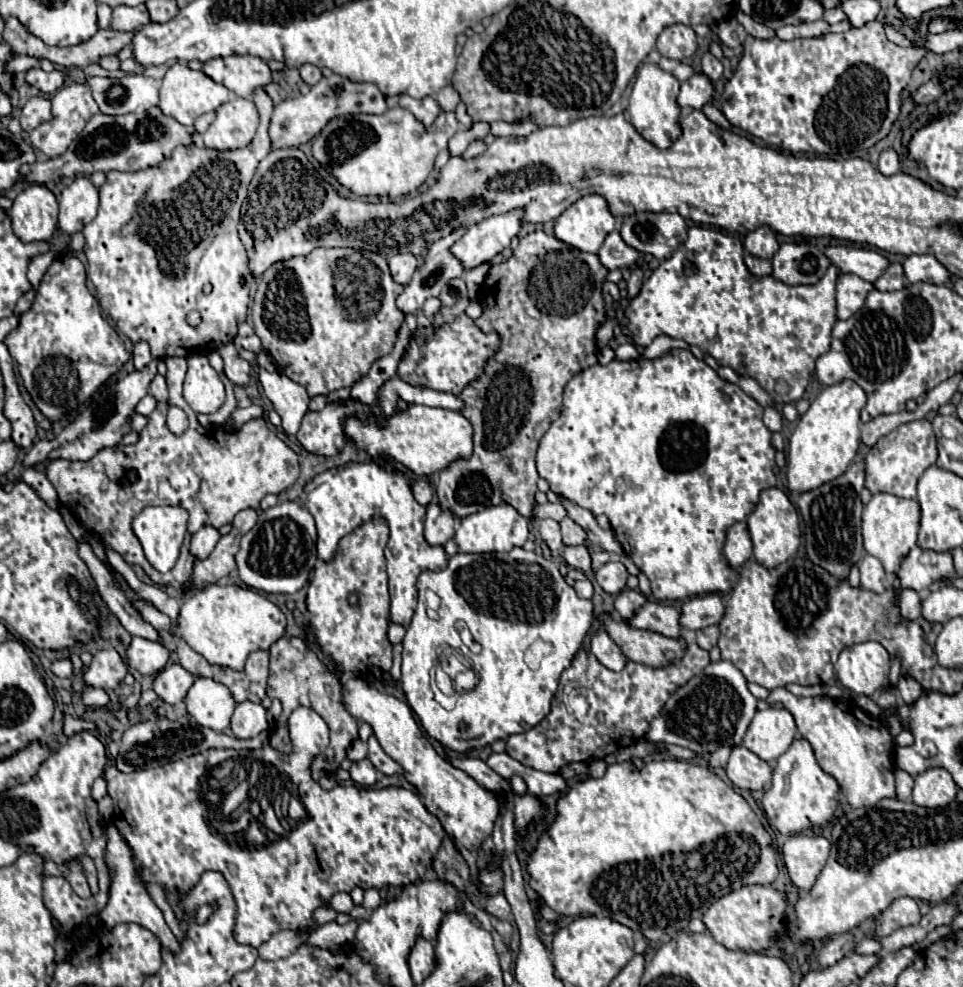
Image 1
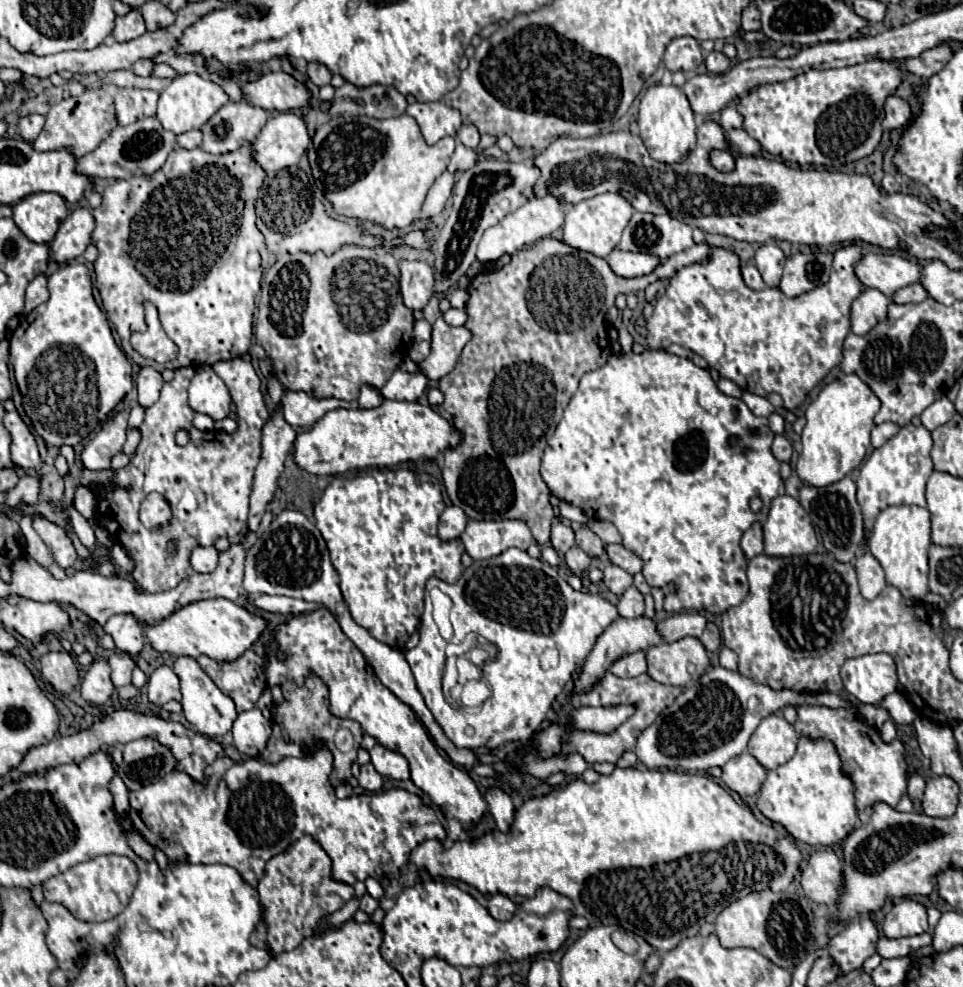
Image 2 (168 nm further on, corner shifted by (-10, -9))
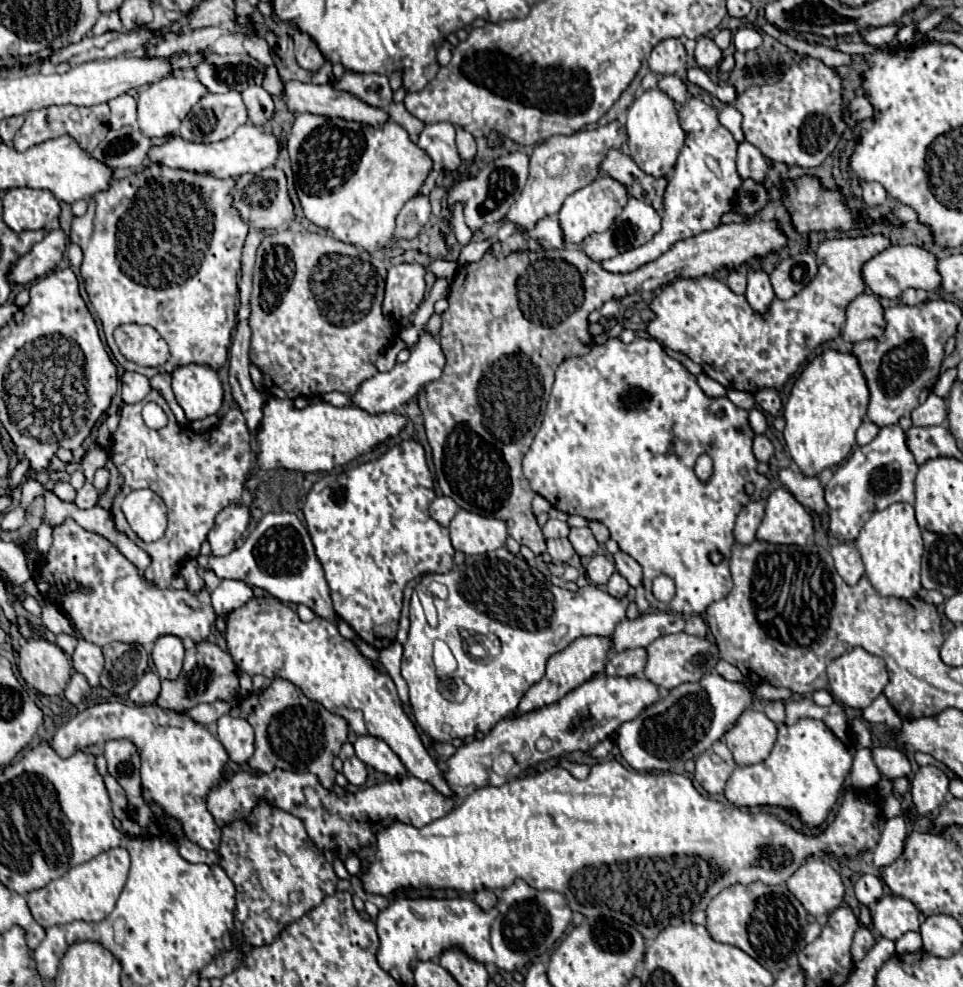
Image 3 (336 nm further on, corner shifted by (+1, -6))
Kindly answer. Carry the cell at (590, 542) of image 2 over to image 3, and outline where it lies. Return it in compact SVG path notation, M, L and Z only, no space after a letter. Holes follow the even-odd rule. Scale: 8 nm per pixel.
M589 527L571 529L571 533L569 533L569 541L573 543L575 553L581 555L581 557L591 557L591 555L595 555L595 553L597 553L597 547L599 547Z

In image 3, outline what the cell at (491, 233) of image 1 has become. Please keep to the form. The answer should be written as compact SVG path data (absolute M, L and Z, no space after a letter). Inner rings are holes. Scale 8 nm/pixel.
M611 121L607 125L601 125L597 129L591 131L579 131L575 135L555 135L547 141L543 141L541 145L535 147L533 155L531 155L531 163L529 163L529 181L523 187L517 203L509 209L505 221L515 221L521 223L523 227L533 227L533 223L537 223L537 219L543 219L545 215L557 215L563 201L575 193L577 189L589 185L591 181L595 181L599 177L599 165L603 163L603 159L607 157L609 149L621 149L627 143L627 135L621 129L619 121ZM557 153L565 155L565 167L559 173L561 177L551 177L545 171L545 163L555 157Z

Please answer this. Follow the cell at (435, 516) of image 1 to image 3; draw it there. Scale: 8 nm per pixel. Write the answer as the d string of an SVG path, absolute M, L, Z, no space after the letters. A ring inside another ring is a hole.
M437 497L433 503L431 503L431 507L429 507L429 511L431 511L431 517L437 521L437 523L441 523L443 527L447 527L449 525L449 521L453 519L453 515L457 513L457 503L451 499L451 497Z

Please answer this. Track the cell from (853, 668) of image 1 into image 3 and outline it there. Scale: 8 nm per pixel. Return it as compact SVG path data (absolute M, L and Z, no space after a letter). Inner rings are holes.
M853 649L837 659L833 659L827 667L827 677L831 679L829 683L829 689L831 693L847 707L851 709L865 709L871 705L871 701L883 693L883 687L885 683L889 681L887 679L887 667L885 667L885 661L877 655L871 655L867 651L861 651L861 649Z

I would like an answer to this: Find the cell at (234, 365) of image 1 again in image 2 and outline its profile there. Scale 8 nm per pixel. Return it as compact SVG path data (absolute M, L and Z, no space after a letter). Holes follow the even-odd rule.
M234 358L234 360L224 360L211 365L213 370L224 380L232 396L232 401L236 406L238 416L238 430L234 434L228 432L200 432L198 428L194 428L192 420L194 420L194 410L188 406L188 384L190 378L194 374L194 368L176 368L174 370L174 380L164 382L162 392L160 392L160 400L150 406L146 410L146 418L140 426L142 432L142 440L138 444L136 454L132 456L130 464L120 468L120 470L100 470L100 472L92 472L88 468L82 468L80 478L82 478L82 486L90 486L92 488L92 478L112 478L110 488L100 486L98 488L98 510L96 510L96 522L104 528L110 530L112 540L116 544L122 544L134 558L134 570L132 570L132 578L134 582L146 590L146 592L164 592L170 590L174 586L178 586L180 580L188 578L194 570L190 566L190 552L194 546L202 544L214 544L220 536L226 538L236 538L244 526L246 526L246 518L248 518L248 498L252 494L254 488L254 470L260 462L260 454L262 454L262 428L268 422L268 408L264 402L264 396L260 392L260 378L252 366L252 362L244 362L242 358ZM178 428L188 428L192 430L192 438L188 446L176 446L174 442L174 434ZM150 492L160 492L166 502L172 508L172 518L168 524L158 526L156 530L146 528L140 522L138 510L140 504L144 502L144 498ZM168 540L176 540L176 554L168 556L166 552L166 544Z

